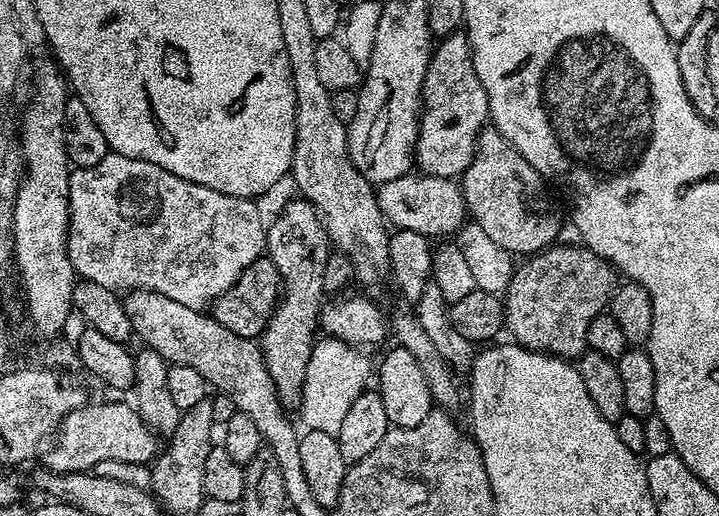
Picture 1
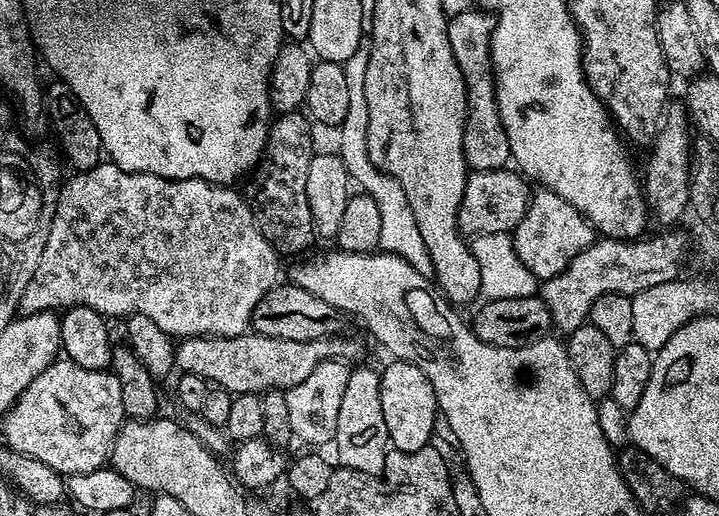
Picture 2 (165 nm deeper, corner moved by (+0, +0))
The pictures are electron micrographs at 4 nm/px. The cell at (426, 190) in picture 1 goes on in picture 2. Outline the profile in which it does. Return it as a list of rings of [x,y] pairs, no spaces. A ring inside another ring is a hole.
[[[508,166],[481,172],[473,171],[469,175],[468,185],[462,194],[462,206],[458,210],[460,231],[468,238],[499,232],[515,233],[518,222],[522,222],[522,218],[528,213],[529,199],[529,181],[519,171]]]

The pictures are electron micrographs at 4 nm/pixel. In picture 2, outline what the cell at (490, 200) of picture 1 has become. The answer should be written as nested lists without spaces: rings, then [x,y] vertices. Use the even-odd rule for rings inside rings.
[[[540,186],[531,193],[528,213],[522,222],[518,222],[512,241],[518,258],[522,258],[522,266],[526,266],[537,281],[543,282],[562,274],[562,270],[566,270],[570,262],[582,254],[582,250],[593,244],[594,229],[577,208],[566,202],[566,198]]]

